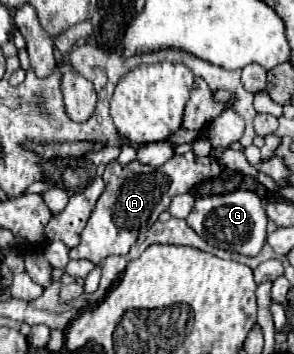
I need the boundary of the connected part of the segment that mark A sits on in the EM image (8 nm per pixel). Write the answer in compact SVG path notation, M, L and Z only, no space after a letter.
M192 152L186 154L174 154L166 164L162 166L146 166L138 160L120 166L116 160L106 164L106 172L102 174L106 190L100 196L96 208L92 210L92 216L82 232L82 240L78 246L70 248L70 258L84 258L92 264L100 264L104 258L112 254L128 254L132 244L136 242L140 228L150 228L158 216L168 210L174 196L188 192L194 184L216 178L220 174L218 160L206 156L196 158Z

